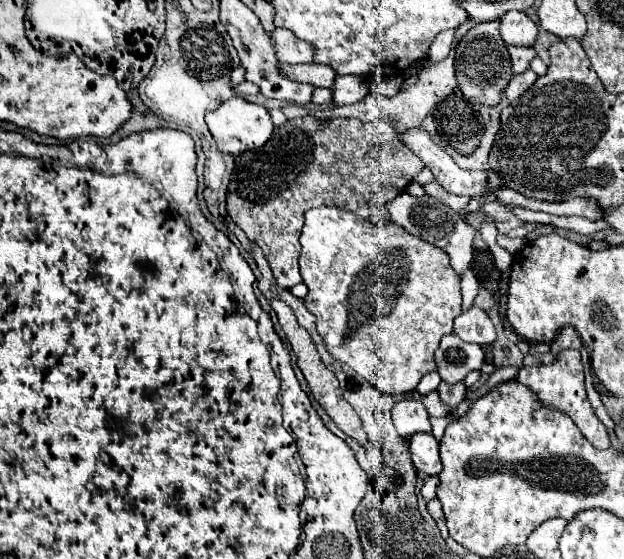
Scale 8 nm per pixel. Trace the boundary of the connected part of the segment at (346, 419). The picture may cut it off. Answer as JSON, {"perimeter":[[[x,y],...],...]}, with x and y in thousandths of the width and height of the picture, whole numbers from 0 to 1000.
{"perimeter":[[[436,535],[433,542],[436,542],[436,549],[439,549],[442,564],[446,564],[446,574],[449,574],[449,581],[452,581],[452,592],[458,596],[462,610],[468,614],[471,631],[478,635],[478,657],[481,657],[481,664],[487,667],[487,674],[490,674],[490,682],[494,682],[494,689],[497,689],[497,699],[500,699],[503,714],[519,728],[519,735],[529,742],[529,750],[532,750],[558,782],[567,782],[580,800],[587,800],[587,796],[590,796],[590,782],[587,782],[587,775],[583,775],[583,767],[580,767],[580,753],[577,753],[577,746],[567,739],[567,732],[551,717],[551,710],[548,710],[548,703],[545,703],[545,692],[542,692],[538,671],[516,653],[503,610],[497,606],[497,599],[490,596],[490,589],[478,581],[474,564],[468,560],[468,553],[465,553],[458,542],[452,542],[452,538],[446,538],[446,535]]]}

